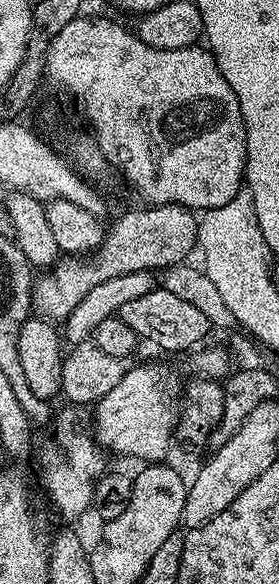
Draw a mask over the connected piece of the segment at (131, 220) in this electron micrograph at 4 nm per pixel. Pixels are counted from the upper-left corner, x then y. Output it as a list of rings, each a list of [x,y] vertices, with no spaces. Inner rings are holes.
[[[178,203],[148,205],[145,211],[128,211],[113,227],[107,228],[103,243],[94,257],[64,257],[32,285],[32,305],[37,316],[53,321],[67,320],[70,313],[102,281],[125,275],[131,271],[165,269],[183,264],[191,251],[198,247],[198,219],[187,207]],[[193,215],[193,216],[192,216]],[[96,258],[96,259],[92,259]],[[158,267],[158,268],[156,268]]]

